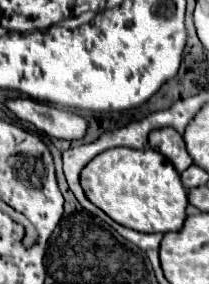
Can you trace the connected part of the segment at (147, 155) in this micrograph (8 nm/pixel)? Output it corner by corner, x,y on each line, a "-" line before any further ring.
113,148
101,152
97,158
93,158
81,172
81,186
85,190
85,196
101,208
107,216
111,216
121,226
127,226
131,230
139,232
177,232
183,228
185,222
185,208
187,208
187,190
181,184
179,172
161,156
157,150
143,148
143,150
131,150
131,148

